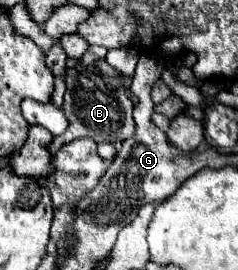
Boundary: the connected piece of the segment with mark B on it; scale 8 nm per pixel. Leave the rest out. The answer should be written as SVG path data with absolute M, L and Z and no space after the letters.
M82 63L76 65L76 69L68 71L66 77L66 93L64 93L64 115L70 121L64 135L56 137L50 145L52 155L68 141L74 141L78 137L90 137L96 143L116 143L130 139L134 135L134 103L130 101L126 89L122 87L122 81L116 77L108 77L98 71L86 71Z

